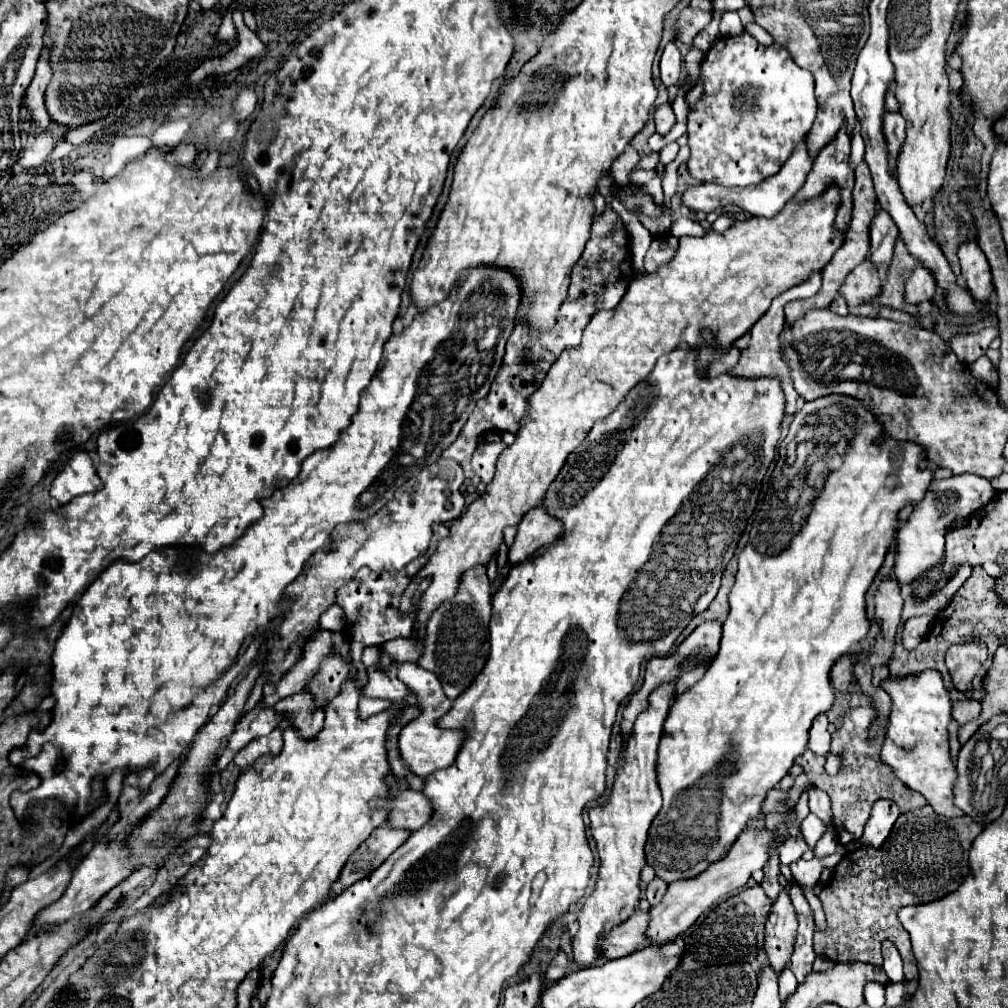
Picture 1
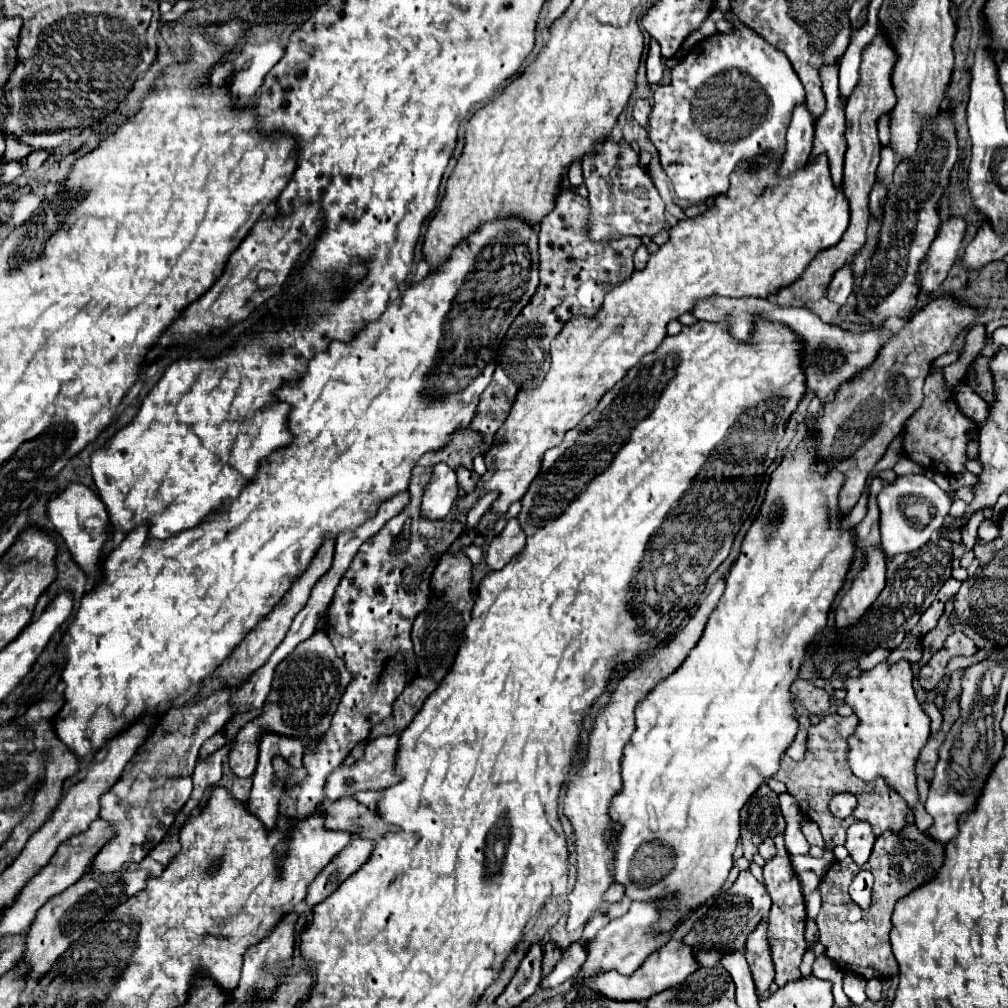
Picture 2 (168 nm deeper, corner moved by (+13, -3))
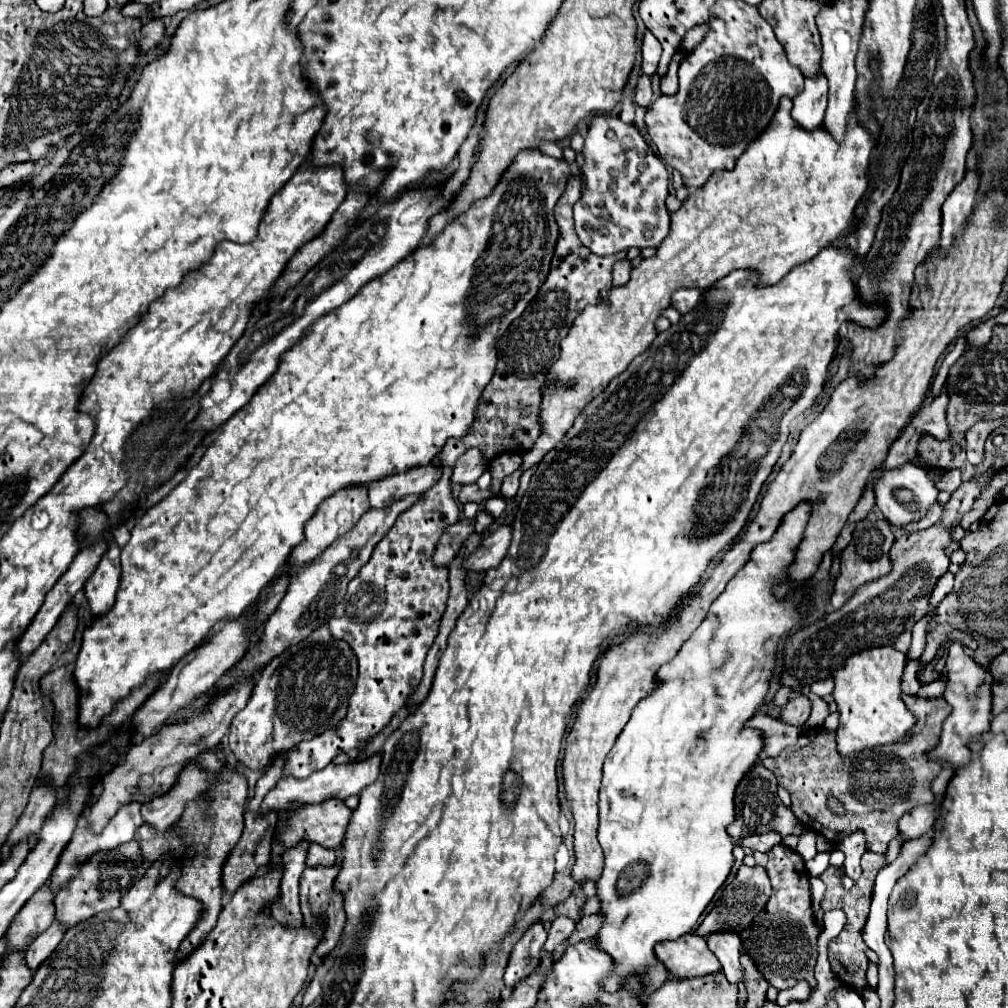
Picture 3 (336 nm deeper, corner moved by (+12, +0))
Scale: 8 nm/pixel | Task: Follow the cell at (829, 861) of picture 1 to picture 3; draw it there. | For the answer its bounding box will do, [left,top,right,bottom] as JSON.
[795,829,818,861]

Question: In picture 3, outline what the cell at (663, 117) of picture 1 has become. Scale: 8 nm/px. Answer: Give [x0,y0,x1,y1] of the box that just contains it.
[635,74,653,106]

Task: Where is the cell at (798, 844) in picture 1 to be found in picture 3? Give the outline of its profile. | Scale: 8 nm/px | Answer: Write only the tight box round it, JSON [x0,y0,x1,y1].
[733,832,781,852]

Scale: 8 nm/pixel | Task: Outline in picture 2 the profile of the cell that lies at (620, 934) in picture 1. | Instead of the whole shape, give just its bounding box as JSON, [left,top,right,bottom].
[540,941,588,989]

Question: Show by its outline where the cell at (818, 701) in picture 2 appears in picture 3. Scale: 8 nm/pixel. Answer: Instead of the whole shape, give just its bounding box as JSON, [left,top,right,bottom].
[781,696,811,726]

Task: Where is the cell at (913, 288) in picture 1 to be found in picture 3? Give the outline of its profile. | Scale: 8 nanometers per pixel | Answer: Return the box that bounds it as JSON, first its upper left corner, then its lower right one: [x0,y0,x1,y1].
[941,166,979,250]

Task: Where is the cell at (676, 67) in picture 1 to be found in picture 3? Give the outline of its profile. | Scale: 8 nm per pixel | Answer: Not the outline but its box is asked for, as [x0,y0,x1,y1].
[641,30,661,76]

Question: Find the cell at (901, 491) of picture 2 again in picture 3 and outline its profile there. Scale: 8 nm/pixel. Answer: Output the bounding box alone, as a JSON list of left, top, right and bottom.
[873,464,939,528]

